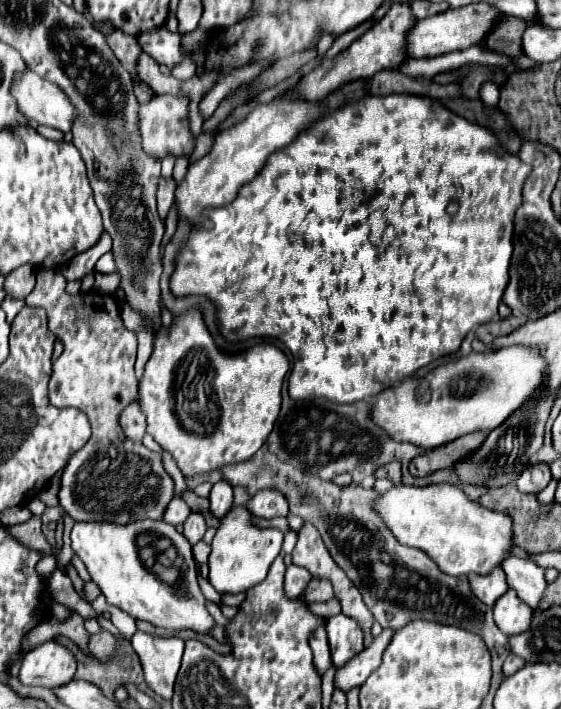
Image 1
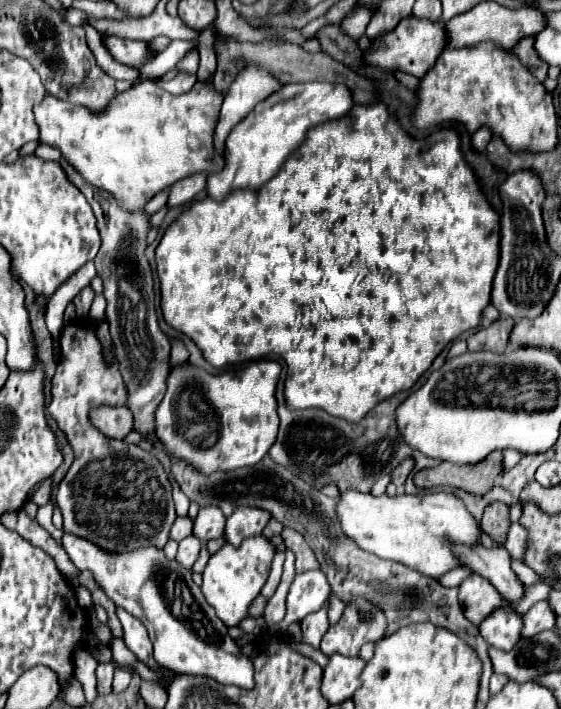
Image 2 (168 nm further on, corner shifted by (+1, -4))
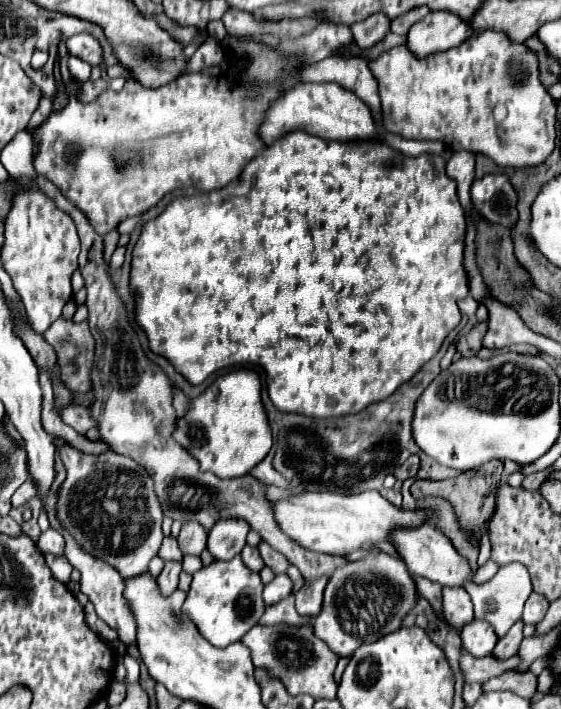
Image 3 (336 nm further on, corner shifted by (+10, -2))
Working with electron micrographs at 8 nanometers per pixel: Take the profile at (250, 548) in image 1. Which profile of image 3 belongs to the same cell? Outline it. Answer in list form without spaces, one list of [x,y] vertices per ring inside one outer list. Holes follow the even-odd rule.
[[[240,556],[232,558],[230,562],[216,560],[194,574],[188,598],[184,602],[184,612],[210,644],[224,648],[232,642],[238,642],[252,626],[260,622],[266,610],[266,604],[262,600],[262,588],[264,584],[260,576],[248,570]]]

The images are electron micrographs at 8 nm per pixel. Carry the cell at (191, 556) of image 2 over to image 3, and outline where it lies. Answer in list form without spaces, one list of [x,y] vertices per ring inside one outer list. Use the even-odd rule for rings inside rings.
[[[178,562],[164,564],[164,570],[158,576],[158,580],[156,580],[158,586],[160,586],[160,592],[164,596],[168,596],[168,594],[172,594],[176,590],[176,586],[178,586],[178,574],[180,572],[182,572],[182,564],[178,564]]]

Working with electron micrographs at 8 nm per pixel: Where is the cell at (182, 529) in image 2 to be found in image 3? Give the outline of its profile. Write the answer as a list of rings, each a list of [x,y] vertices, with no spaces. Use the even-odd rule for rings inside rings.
[[[166,536],[164,542],[162,542],[162,546],[160,546],[158,556],[160,556],[162,560],[176,560],[176,562],[182,562],[182,552],[180,552],[180,548],[178,548],[176,538]]]

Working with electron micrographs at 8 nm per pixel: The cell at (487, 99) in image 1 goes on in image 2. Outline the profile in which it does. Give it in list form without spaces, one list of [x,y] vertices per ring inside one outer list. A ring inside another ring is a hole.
[[[479,128],[475,134],[473,134],[473,138],[471,138],[471,142],[473,142],[473,148],[477,150],[477,152],[483,152],[485,150],[485,146],[489,144],[489,140],[493,138],[493,134],[487,130],[487,128]]]

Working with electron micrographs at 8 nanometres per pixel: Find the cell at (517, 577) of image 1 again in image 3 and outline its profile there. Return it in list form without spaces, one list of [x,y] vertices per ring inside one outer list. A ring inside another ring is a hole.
[[[422,524],[416,528],[398,528],[392,532],[390,544],[400,554],[400,558],[406,562],[410,574],[428,578],[432,582],[438,582],[440,586],[462,586],[464,582],[472,580],[472,570],[468,562],[454,550],[450,540],[438,532],[432,524]]]

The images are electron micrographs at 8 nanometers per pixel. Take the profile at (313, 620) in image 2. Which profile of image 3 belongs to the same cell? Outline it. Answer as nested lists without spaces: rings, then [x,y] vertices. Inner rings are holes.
[[[316,578],[306,582],[294,596],[296,596],[296,612],[300,616],[316,616],[322,610],[322,592],[328,578]]]

